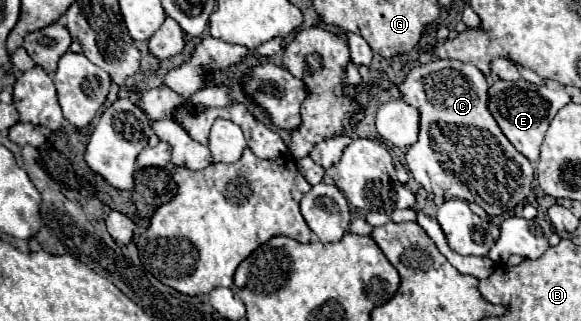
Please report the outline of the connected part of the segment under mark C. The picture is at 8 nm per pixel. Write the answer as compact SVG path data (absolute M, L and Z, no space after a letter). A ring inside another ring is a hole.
M434 60L428 64L414 66L400 84L392 84L382 70L360 66L362 82L358 86L348 86L348 96L358 96L362 90L370 88L398 88L400 98L420 110L420 136L418 142L406 152L406 168L414 176L414 180L430 194L434 194L440 200L448 198L462 198L466 202L476 202L482 206L492 218L504 212L512 212L532 190L532 178L534 170L530 160L522 156L508 140L502 136L502 130L498 128L494 116L490 116L488 104L488 82L486 76L472 64L458 62L458 60Z

